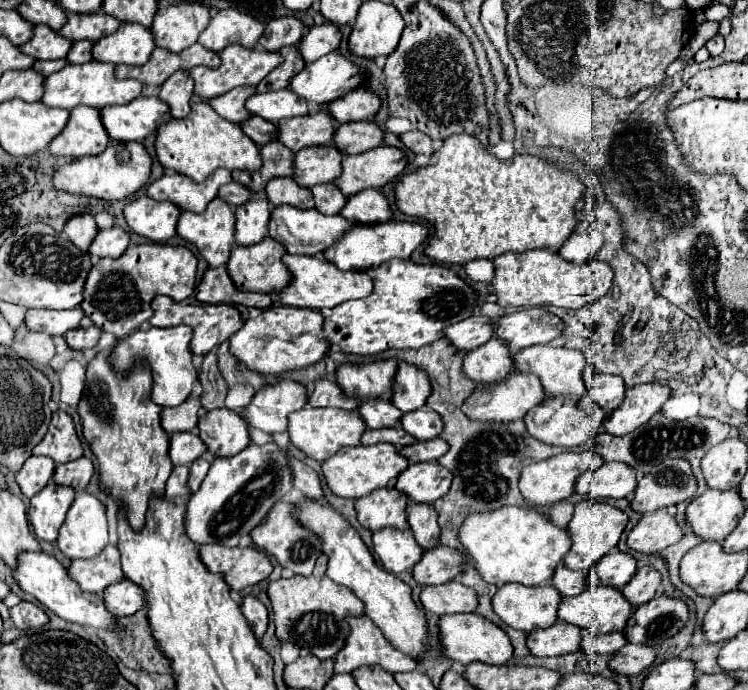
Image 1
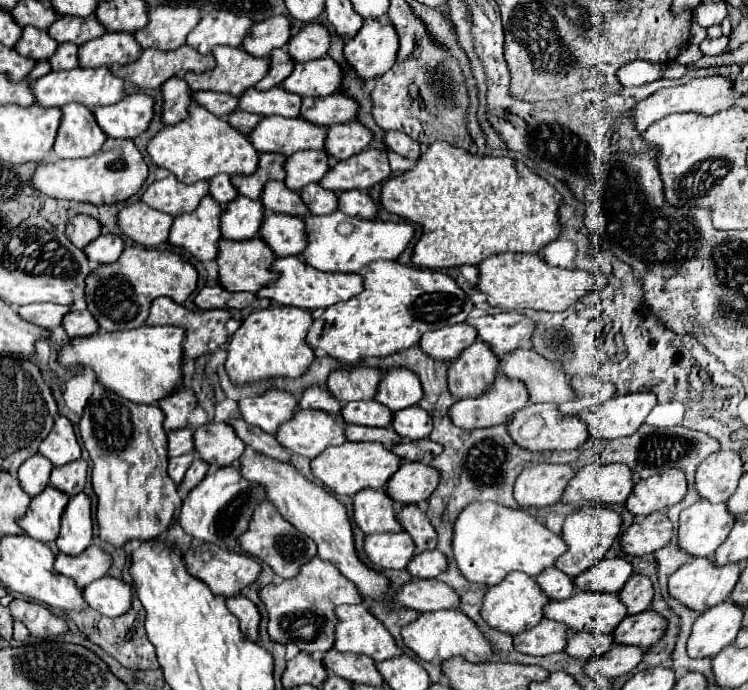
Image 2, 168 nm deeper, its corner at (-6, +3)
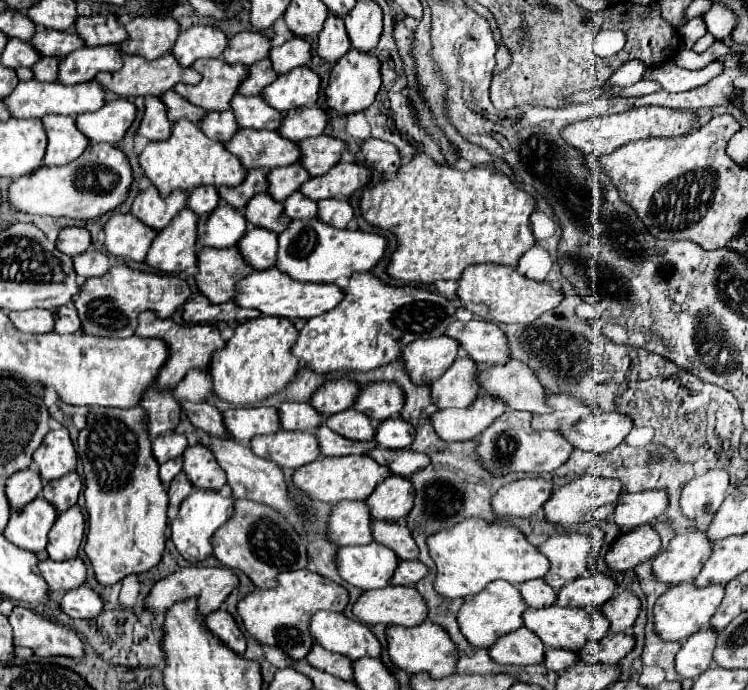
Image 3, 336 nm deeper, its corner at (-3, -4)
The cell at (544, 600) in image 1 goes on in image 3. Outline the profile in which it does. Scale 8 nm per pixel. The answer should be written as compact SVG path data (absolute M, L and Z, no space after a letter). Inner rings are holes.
M494 580L480 594L476 594L474 598L470 598L462 604L462 608L456 614L456 620L458 620L460 632L466 636L466 640L472 646L490 648L498 640L498 636L514 632L516 628L520 628L524 624L520 620L524 610L526 610L526 604L524 604L518 588L508 584L506 580Z

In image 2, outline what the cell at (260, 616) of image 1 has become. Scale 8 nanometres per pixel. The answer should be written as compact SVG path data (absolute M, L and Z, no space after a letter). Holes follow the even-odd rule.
M237 595L237 597L227 599L227 607L239 619L243 635L255 643L259 639L259 621L261 621L257 605L251 599Z

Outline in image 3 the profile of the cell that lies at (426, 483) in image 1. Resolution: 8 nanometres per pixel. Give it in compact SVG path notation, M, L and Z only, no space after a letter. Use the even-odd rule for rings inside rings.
M388 476L366 498L372 520L402 520L412 510L414 488L408 478Z

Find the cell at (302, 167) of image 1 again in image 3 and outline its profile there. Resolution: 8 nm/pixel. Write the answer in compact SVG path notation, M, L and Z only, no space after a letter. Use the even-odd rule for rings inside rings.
M292 164L286 168L274 168L266 174L268 180L268 194L278 200L284 202L292 192L296 192L306 180L308 180L308 172L304 172L304 168L300 168L300 164Z

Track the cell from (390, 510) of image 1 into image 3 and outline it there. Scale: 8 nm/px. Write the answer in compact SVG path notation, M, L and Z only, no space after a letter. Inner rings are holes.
M360 500L338 502L328 516L328 540L336 546L360 546L372 542L372 518Z

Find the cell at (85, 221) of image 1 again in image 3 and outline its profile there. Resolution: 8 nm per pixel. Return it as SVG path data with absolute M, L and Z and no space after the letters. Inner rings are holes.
M78 226L62 228L56 240L56 248L68 256L82 254L86 252L88 246L90 246L90 234L86 228L78 228Z

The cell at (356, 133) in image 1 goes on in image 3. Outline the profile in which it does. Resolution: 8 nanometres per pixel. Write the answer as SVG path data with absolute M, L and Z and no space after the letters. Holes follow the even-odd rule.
M322 134L298 142L298 148L300 148L298 164L306 168L310 176L320 176L326 174L334 164L338 164L340 154L346 150L346 144L338 138Z

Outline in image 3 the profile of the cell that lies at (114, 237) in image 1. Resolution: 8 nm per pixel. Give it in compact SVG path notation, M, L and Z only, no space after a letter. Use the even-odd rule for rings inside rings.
M94 250L94 252L84 252L72 258L74 260L74 270L82 278L92 278L92 276L104 276L110 268L108 256Z

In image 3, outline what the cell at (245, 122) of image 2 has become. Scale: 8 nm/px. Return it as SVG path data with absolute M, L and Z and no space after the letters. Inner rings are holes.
M226 110L226 112L208 112L202 118L200 128L208 138L212 138L216 142L228 142L234 136L234 132L238 130L236 120L234 120L230 110Z

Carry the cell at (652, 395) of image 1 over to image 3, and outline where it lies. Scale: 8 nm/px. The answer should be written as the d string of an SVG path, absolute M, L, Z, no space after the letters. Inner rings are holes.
M610 412L610 414L590 414L578 420L572 428L564 430L562 436L576 450L602 454L616 448L630 430L632 430L630 416Z

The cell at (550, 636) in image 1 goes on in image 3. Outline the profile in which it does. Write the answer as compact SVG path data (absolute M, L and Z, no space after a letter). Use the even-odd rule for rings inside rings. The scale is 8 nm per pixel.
M518 628L506 636L500 636L490 648L488 654L498 664L514 664L514 666L528 666L528 664L542 664L544 660L544 644L532 636L526 628Z

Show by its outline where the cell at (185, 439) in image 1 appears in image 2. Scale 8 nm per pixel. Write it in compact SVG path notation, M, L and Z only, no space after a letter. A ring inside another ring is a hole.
M177 429L167 433L169 437L169 457L179 457L185 453L195 453L195 441L193 441L193 429Z

